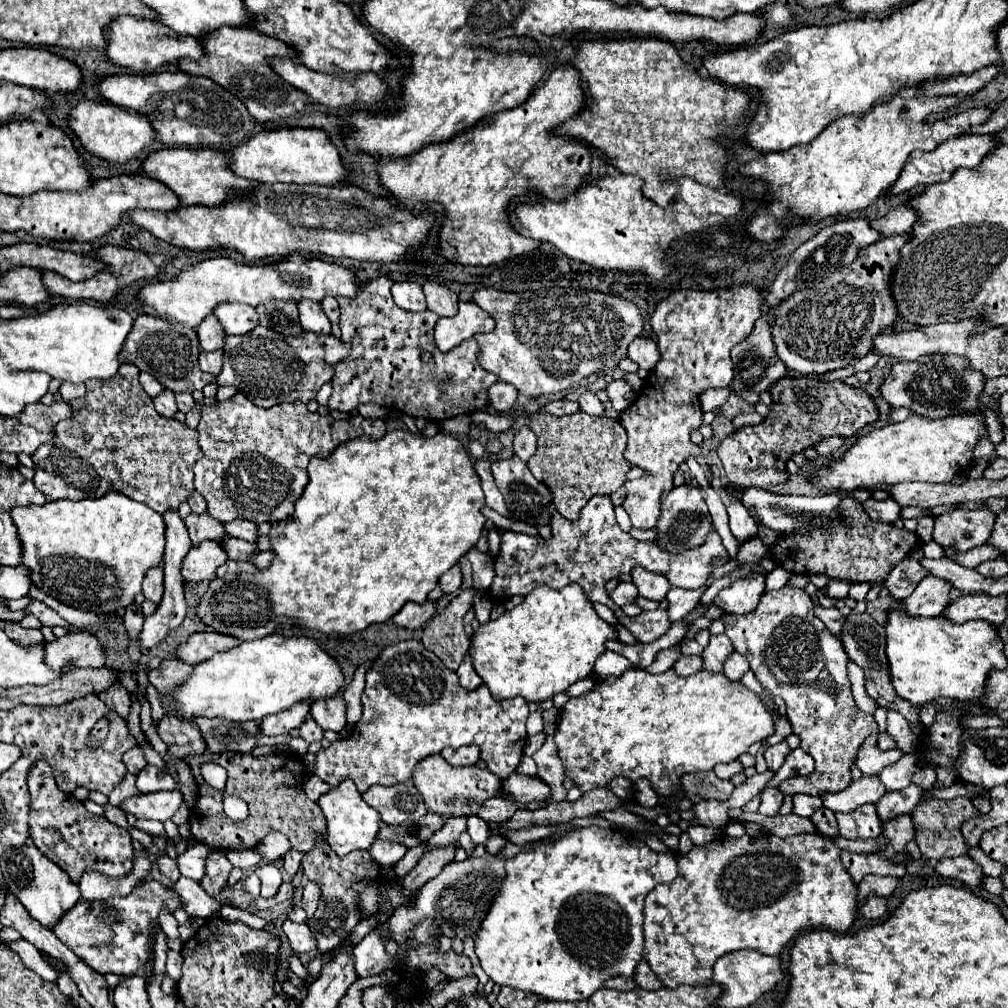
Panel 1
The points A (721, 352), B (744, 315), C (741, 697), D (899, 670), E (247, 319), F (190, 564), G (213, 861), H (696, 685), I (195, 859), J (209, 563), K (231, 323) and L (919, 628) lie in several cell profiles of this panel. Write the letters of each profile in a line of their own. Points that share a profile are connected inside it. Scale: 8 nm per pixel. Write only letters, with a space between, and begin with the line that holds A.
A B
C H
D L
E K
F J
G
I

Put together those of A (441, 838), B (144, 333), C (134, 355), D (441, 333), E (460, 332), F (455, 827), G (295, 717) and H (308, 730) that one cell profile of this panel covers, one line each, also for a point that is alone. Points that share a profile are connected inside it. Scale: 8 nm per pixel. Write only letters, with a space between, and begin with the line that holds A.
A F
B C
D E
G
H

